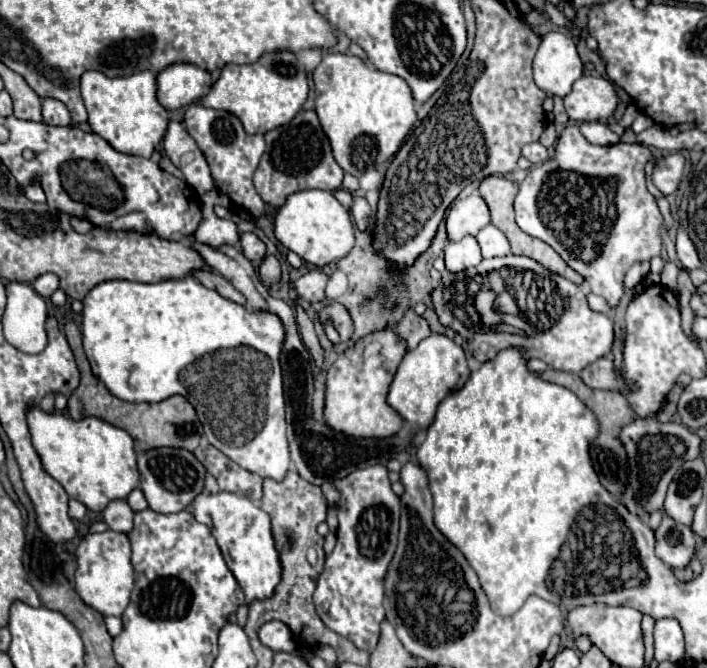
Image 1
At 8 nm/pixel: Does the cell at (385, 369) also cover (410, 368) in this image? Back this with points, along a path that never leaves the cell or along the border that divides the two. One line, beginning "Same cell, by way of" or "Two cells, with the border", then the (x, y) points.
Two cells, with the border (407, 426), (406, 420), (387, 402), (387, 396), (395, 374), (403, 361), (403, 356), (408, 349)

